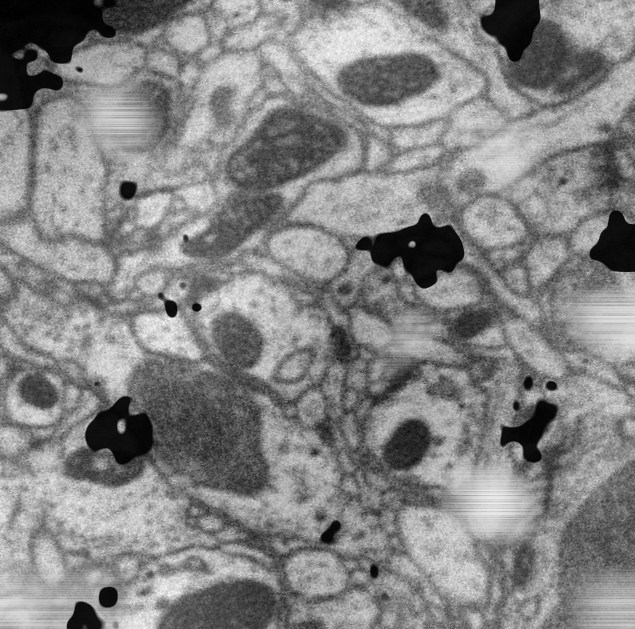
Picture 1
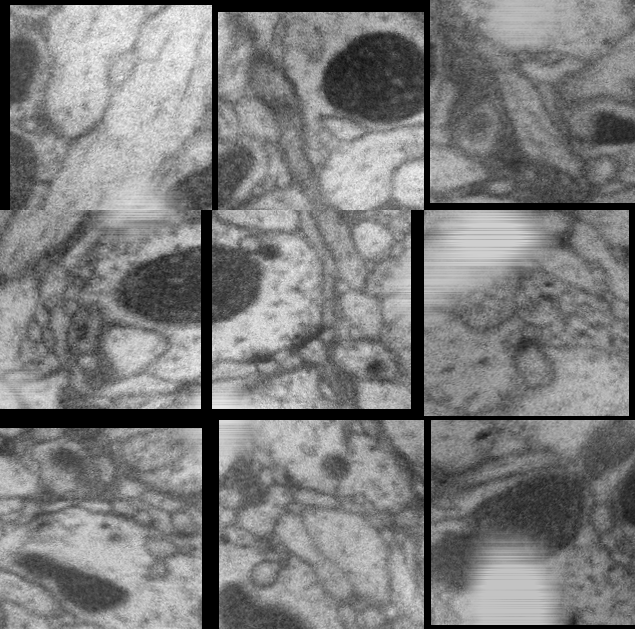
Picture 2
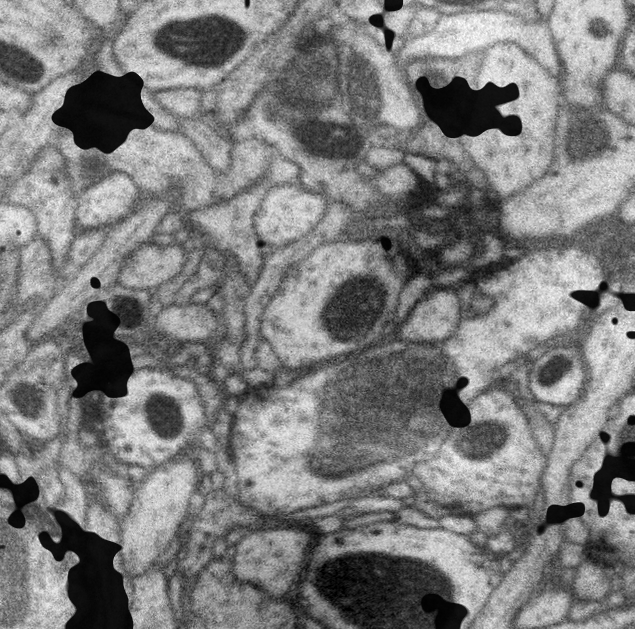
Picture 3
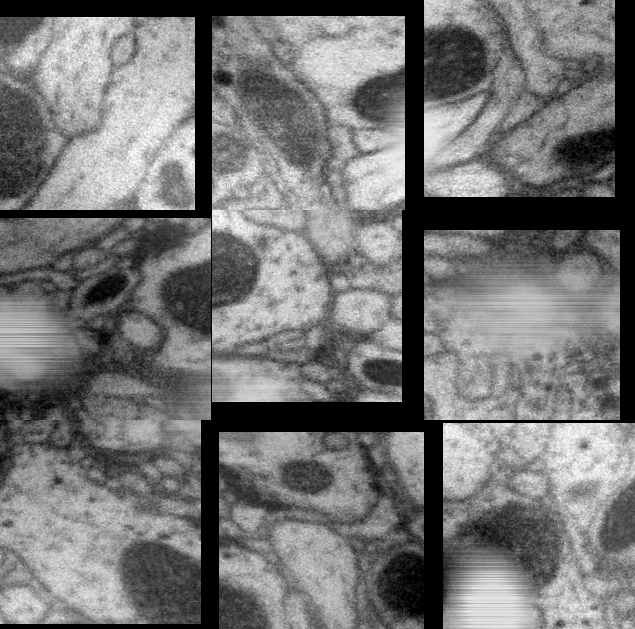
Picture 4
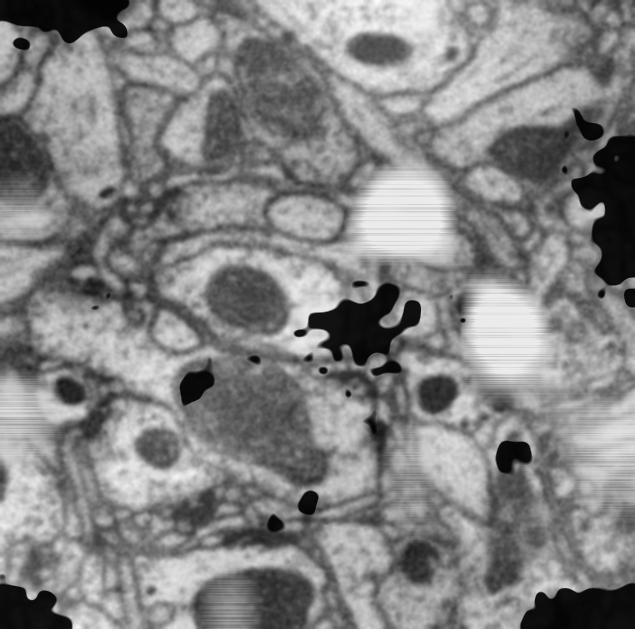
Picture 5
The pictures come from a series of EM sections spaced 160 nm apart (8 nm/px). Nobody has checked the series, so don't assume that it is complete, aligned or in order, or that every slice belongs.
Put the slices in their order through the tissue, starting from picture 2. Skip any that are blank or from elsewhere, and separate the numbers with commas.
2, 4, 5, 3, 1

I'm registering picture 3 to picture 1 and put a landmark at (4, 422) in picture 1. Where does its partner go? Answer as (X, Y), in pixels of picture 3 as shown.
(584, 397)

